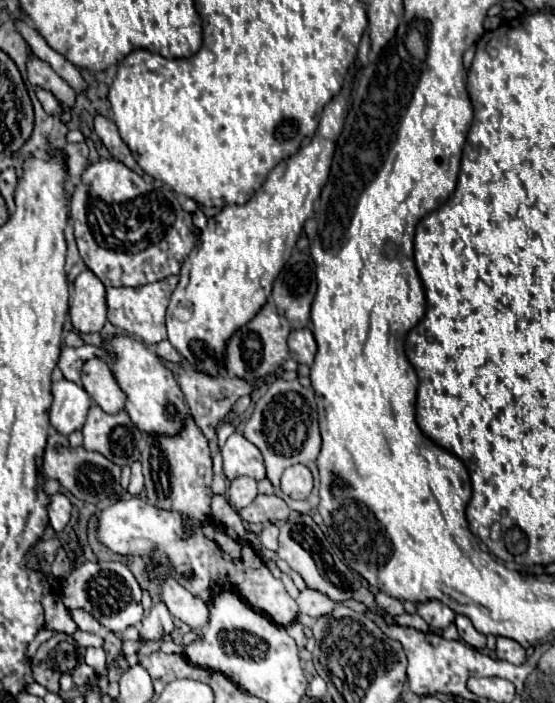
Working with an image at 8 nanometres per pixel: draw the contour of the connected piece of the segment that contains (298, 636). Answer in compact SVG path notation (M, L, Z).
M299 621L291 623L291 625L287 627L287 633L289 633L297 643L307 643L307 637L305 637L305 625L303 625L303 623L299 623Z

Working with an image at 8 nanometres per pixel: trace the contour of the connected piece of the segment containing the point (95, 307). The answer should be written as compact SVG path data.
M89 269L75 279L69 317L79 333L97 333L107 321L105 285Z

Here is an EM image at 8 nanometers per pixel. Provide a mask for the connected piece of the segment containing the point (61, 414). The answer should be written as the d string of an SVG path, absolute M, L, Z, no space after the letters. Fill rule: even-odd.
M67 379L55 381L49 421L59 433L69 435L83 427L89 405L91 405L91 397L87 395L87 391L81 385L67 381Z

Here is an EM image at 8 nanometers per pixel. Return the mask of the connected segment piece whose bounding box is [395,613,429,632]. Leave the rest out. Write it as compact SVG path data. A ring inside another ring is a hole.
M405 613L405 615L401 615L401 617L395 617L397 619L397 623L399 625L407 625L407 627L415 627L415 629L419 629L419 631L427 632L429 631L429 625L419 617L419 615L409 615L409 613Z

